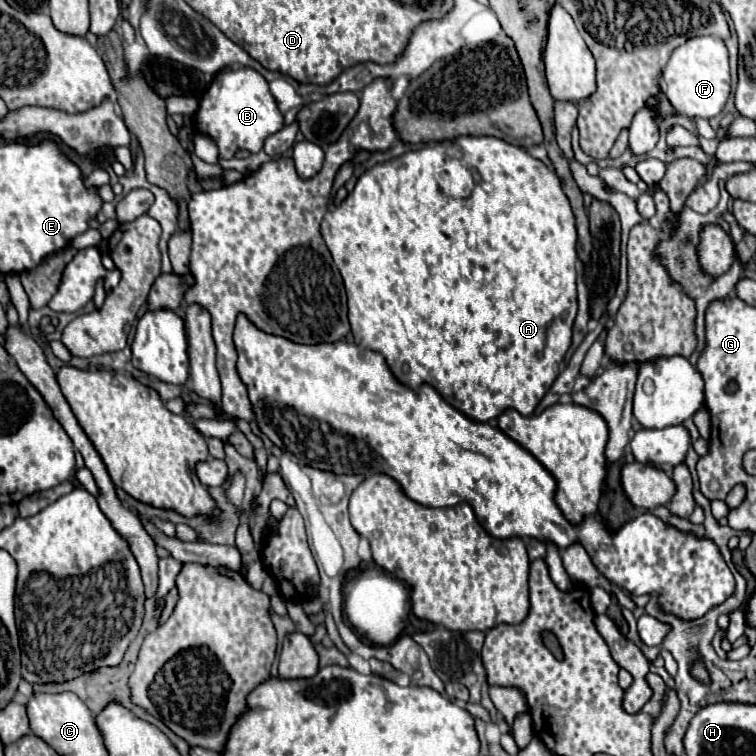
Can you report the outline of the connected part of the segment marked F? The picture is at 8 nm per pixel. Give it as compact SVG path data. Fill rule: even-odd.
M691 37L683 45L679 45L671 53L665 67L663 93L677 113L691 119L711 119L719 115L731 95L729 55L725 43L719 37Z

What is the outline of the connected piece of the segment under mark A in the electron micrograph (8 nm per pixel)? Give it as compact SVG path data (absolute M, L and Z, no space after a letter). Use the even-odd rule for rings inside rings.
M465 135L451 141L431 143L367 169L359 177L353 193L325 215L321 221L321 233L345 283L355 343L381 353L403 385L417 389L421 383L429 383L449 405L473 421L491 421L505 409L515 409L521 415L531 415L535 411L537 403L559 375L559 361L563 361L571 345L573 319L577 313L577 231L571 205L555 171L531 157L525 149L509 145L497 137ZM455 147L459 149L459 157L451 155Z

